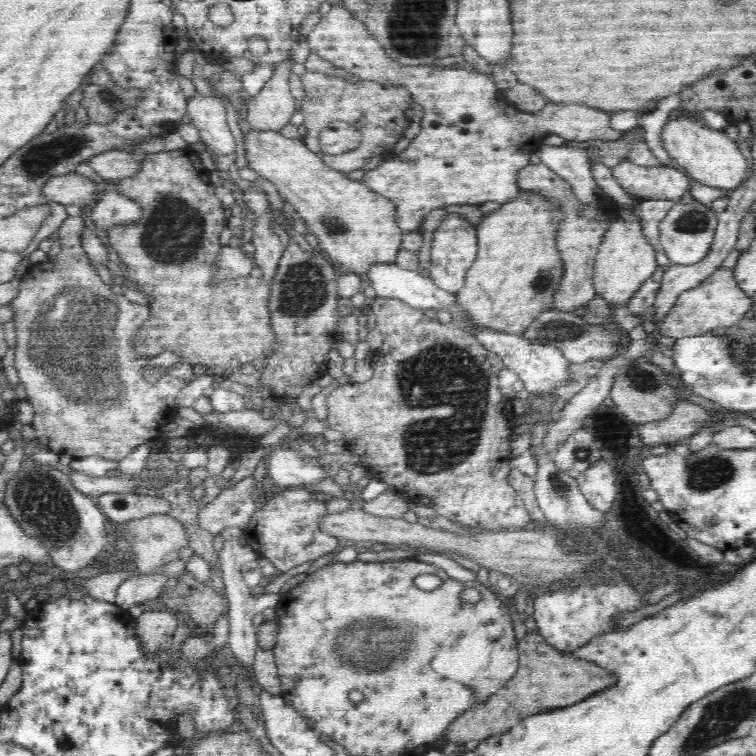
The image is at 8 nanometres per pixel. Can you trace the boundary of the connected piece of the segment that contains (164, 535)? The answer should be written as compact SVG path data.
M153 514L135 518L126 523L126 528L133 534L134 564L140 575L162 573L161 568L171 560L178 558L180 549L189 546L185 528L169 515Z

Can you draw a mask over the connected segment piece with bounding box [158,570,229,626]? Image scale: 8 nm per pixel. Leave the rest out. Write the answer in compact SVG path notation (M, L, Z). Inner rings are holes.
M184 570L176 586L158 596L158 600L191 623L208 626L229 608L227 597L218 593L210 583L199 582L192 573Z

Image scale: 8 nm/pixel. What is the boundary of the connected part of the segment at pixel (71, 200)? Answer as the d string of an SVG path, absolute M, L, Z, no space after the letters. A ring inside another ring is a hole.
M71 173L50 178L50 181L46 182L44 194L49 202L83 207L95 202L101 193L98 192L96 182L80 174Z

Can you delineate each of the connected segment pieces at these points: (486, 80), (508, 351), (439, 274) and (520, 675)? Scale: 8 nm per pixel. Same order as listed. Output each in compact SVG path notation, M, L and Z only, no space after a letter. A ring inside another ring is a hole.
M338 4L322 18L322 22L314 26L314 30L307 36L307 41L310 50L320 58L344 68L360 79L401 86L424 110L420 132L411 139L408 148L397 154L394 157L396 160L386 160L369 171L362 180L366 187L388 198L395 205L395 222L400 231L412 232L420 228L420 224L424 223L424 216L436 208L452 204L484 204L484 202L504 205L517 200L522 194L516 183L518 170L522 170L522 167L530 163L531 154L539 150L546 135L557 134L564 139L580 142L618 140L622 136L622 132L611 129L610 112L590 106L578 106L578 104L562 106L548 102L542 110L519 111L510 101L505 100L490 77L466 64L429 62L400 65L385 54L378 41L368 34L362 22L350 18L350 12L338 8Z
M486 329L470 333L470 335L474 335L486 349L496 353L502 359L505 368L513 370L519 376L525 386L524 397L532 393L553 393L554 388L564 386L564 384L572 381L572 375L570 375L571 362L564 357L560 347L552 342L532 343L531 340L519 334L487 332Z
M448 214L433 233L430 251L426 254L429 276L445 292L458 293L463 288L466 271L477 257L477 226L457 214Z
M538 632L528 633L525 638L518 642L518 648L520 648L520 668L518 668L518 672L514 674L512 680L502 690L498 690L488 702L466 710L466 714L462 714L458 718L458 722L452 722L450 728L446 728L443 735L446 742L456 742L462 749L462 746L470 740L479 740L480 742L484 736L507 731L514 726L514 722L520 722L522 718L526 718L530 714L538 714L538 710L554 710L554 706L556 708L570 706L570 704L576 704L584 698L593 697L592 694L601 693L600 690L605 692L607 689L617 686L617 677L612 672L606 671L604 667L597 666L589 660L586 662L586 660L580 660L577 656L566 656L565 652L556 650L550 644L547 644Z

